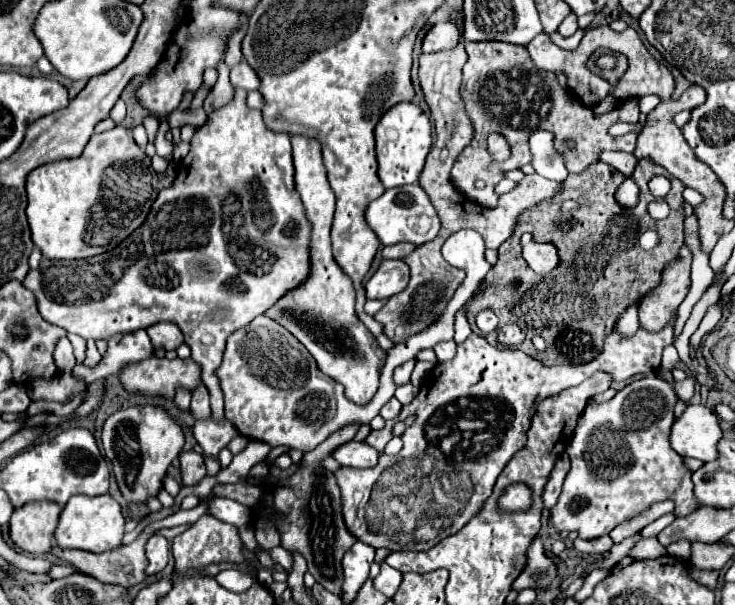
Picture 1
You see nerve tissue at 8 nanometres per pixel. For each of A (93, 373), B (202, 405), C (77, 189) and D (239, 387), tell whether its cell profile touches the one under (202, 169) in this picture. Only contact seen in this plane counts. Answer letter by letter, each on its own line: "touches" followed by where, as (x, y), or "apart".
A: touches (125, 332)
B: touches (209, 399)
C: touches (116, 245)
D: touches (221, 360)

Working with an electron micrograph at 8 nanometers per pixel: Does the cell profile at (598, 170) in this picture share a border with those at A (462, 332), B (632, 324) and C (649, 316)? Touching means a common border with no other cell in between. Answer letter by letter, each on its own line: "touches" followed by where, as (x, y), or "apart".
A: touches (467, 320)
B: touches (626, 309)
C: touches (662, 271)

